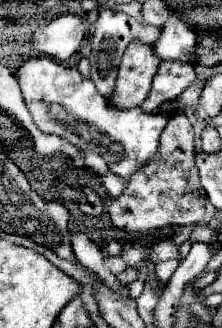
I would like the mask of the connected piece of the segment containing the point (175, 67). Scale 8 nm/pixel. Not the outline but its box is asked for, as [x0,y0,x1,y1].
[139,61,197,113]

